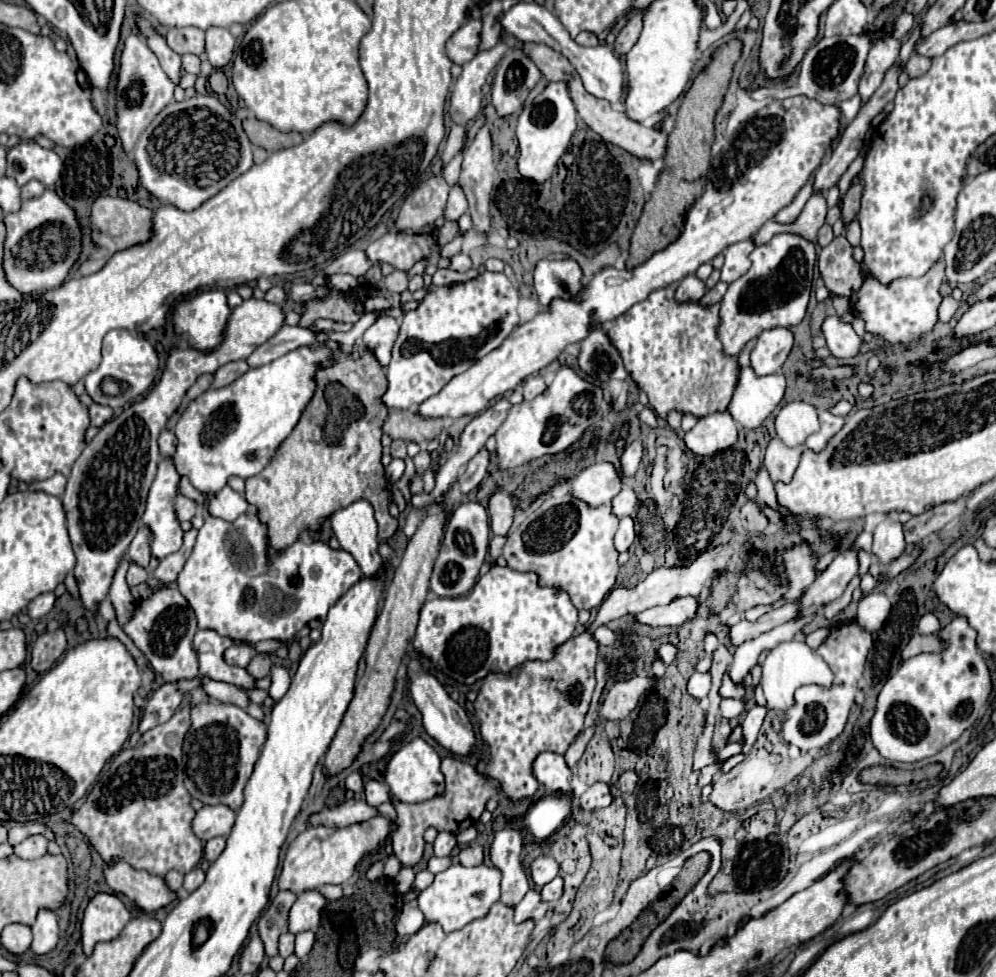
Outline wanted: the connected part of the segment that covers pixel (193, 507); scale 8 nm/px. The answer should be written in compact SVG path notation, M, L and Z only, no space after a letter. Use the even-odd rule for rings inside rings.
M177 495L177 499L175 499L175 509L177 509L179 521L191 521L191 519L195 517L199 505L197 505L193 499L185 497L185 495Z

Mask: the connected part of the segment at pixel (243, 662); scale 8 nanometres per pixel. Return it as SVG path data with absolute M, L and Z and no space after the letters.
M241 643L241 645L233 645L233 647L229 647L229 649L223 653L223 659L225 659L225 663L229 663L229 665L247 667L253 655L255 655L255 649L249 647L247 643Z

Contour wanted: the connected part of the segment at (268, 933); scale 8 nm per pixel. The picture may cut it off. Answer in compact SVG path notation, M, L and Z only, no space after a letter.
M279 891L277 897L271 901L271 905L265 909L265 913L257 921L259 935L263 939L265 953L267 953L269 959L275 957L277 951L279 951L277 949L279 935L289 929L289 909L295 903L295 899L297 899L297 893Z

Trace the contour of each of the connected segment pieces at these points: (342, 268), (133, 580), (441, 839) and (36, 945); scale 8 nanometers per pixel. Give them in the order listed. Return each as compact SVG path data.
M357 249L357 251L349 251L347 255L341 255L341 257L337 257L335 261L331 261L331 263L325 267L323 275L351 273L351 275L355 275L355 277L363 277L363 275L369 271L371 265L373 265L373 263L367 259L367 255L365 255L361 249Z
M131 563L129 571L127 571L127 585L129 585L129 587L135 587L135 585L139 585L139 583L145 583L147 579L149 579L149 571L143 569L143 567L139 567L139 565L133 565L133 563Z
M439 833L435 843L435 857L447 857L453 853L453 849L457 847L457 841L455 841L455 835L453 833Z
M39 911L31 931L33 931L31 951L35 955L45 955L57 947L59 927L57 927L57 915L53 911Z

